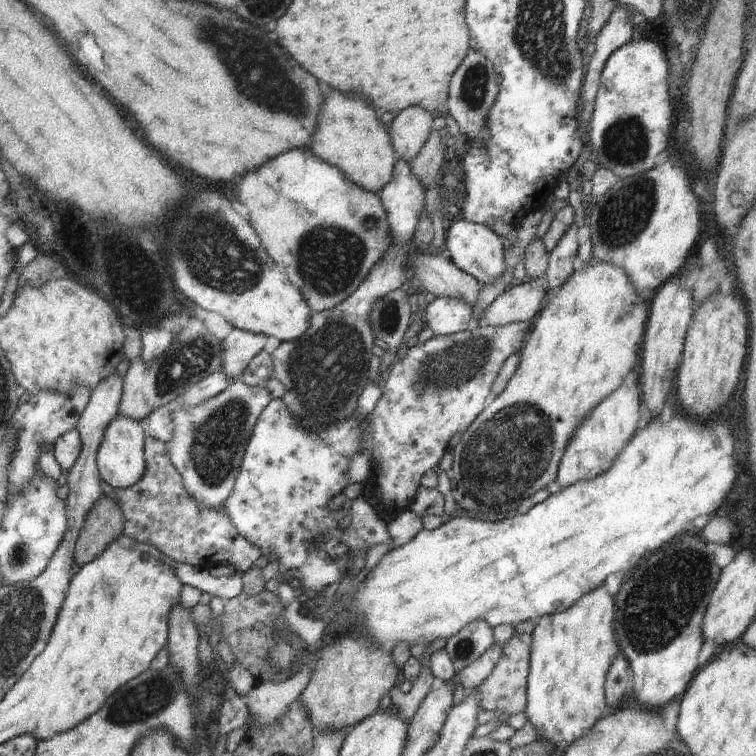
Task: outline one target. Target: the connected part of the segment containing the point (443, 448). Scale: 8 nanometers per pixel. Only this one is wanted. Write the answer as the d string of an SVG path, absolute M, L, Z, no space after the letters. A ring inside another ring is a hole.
M517 322L512 323L506 326L480 326L478 328L471 330L466 330L464 332L458 334L451 335L433 335L431 339L424 342L423 344L416 344L416 342L410 342L405 344L400 352L400 355L397 356L396 361L392 364L392 368L390 368L390 373L387 376L386 382L383 382L381 386L382 395L380 399L377 401L374 410L367 417L366 424L371 423L372 428L374 428L374 434L372 436L373 444L372 444L372 471L370 476L368 477L368 483L370 477L376 475L376 487L378 490L378 494L380 494L380 504L378 505L378 511L385 510L392 516L397 516L400 512L408 509L407 506L412 502L418 487L421 486L421 478L424 476L424 473L428 471L434 471L435 468L438 467L439 462L442 460L442 456L447 452L448 441L456 432L462 432L466 430L473 422L473 420L485 409L486 404L489 402L492 397L492 387L493 382L496 380L504 361L512 355L515 355L518 352L521 352L524 342L526 342L526 338L529 332L532 329L532 325L529 322Z

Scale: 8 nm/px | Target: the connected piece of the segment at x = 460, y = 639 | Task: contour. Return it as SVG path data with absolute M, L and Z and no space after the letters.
M474 621L457 635L451 636L444 647L456 672L483 655L494 644L494 631L486 622Z

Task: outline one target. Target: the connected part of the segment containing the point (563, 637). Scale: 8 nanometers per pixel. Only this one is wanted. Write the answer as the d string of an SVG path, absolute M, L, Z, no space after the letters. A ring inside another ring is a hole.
M605 584L585 594L565 611L544 615L536 620L537 626L531 633L531 655L527 678L527 720L534 726L537 738L549 743L557 754L564 754L566 747L580 737L586 738L589 730L604 718L605 680L607 672L617 657L620 645L615 641L614 596L610 595Z

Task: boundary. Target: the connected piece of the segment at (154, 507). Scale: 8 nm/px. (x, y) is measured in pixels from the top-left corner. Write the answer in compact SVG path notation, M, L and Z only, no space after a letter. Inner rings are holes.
M147 437L145 463L145 473L130 488L112 490L108 483L102 484L104 496L113 499L122 511L124 535L138 543L155 546L160 553L186 565L204 569L222 562L244 573L253 568L254 562L262 555L260 549L240 536L224 509L200 507L188 494L180 473L171 463L166 443Z

